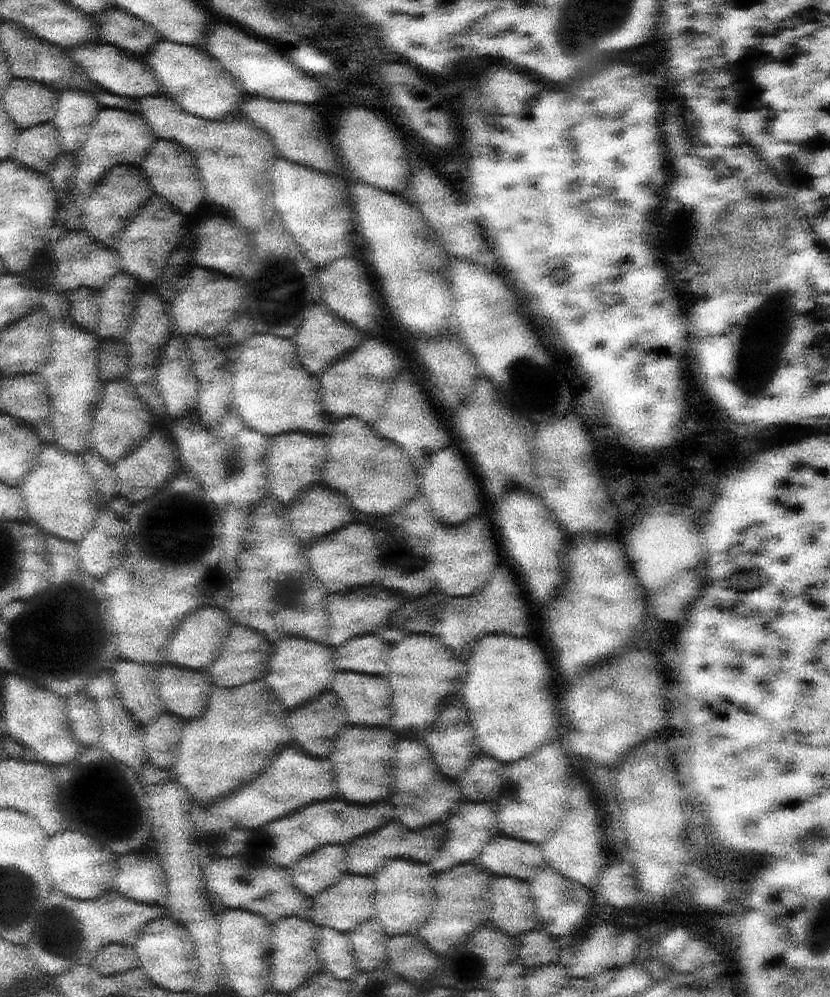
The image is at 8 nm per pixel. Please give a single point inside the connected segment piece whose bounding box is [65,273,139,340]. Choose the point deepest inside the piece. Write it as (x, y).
(102, 311)

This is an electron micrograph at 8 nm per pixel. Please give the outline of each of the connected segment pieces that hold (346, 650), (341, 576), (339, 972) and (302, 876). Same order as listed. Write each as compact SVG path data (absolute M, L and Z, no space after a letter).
M357 636L342 646L333 647L334 668L338 671L386 676L388 672L388 644L378 636Z
M354 522L342 527L338 532L334 532L333 535L325 536L324 539L318 540L318 544L314 544L312 549L309 550L308 557L310 558L310 565L316 576L318 582L322 582L329 593L348 592L355 588L372 587L375 584L382 584L384 588L388 590L396 590L400 592L402 596L406 598L422 598L426 594L430 594L434 590L434 576L428 572L432 564L424 564L426 568L416 568L412 572L398 572L398 562L400 560L406 560L408 556L396 556L396 562L394 566L382 566L382 556L388 554L390 548L386 548L388 544L394 544L394 540L400 538L392 528L374 528L372 526L366 526L366 523Z
M325 927L320 932L326 932L324 946L318 950L319 960L325 964L326 972L335 979L352 980L359 970L355 963L350 934L338 934Z
M322 846L293 866L292 880L304 896L317 896L335 885L347 870L344 846Z

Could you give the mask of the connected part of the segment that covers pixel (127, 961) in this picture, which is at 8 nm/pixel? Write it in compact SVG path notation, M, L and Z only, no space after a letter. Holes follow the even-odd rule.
M107 944L96 956L96 968L101 975L109 976L120 974L128 969L137 968L138 953L134 947L122 944ZM104 956L104 958L102 958Z

